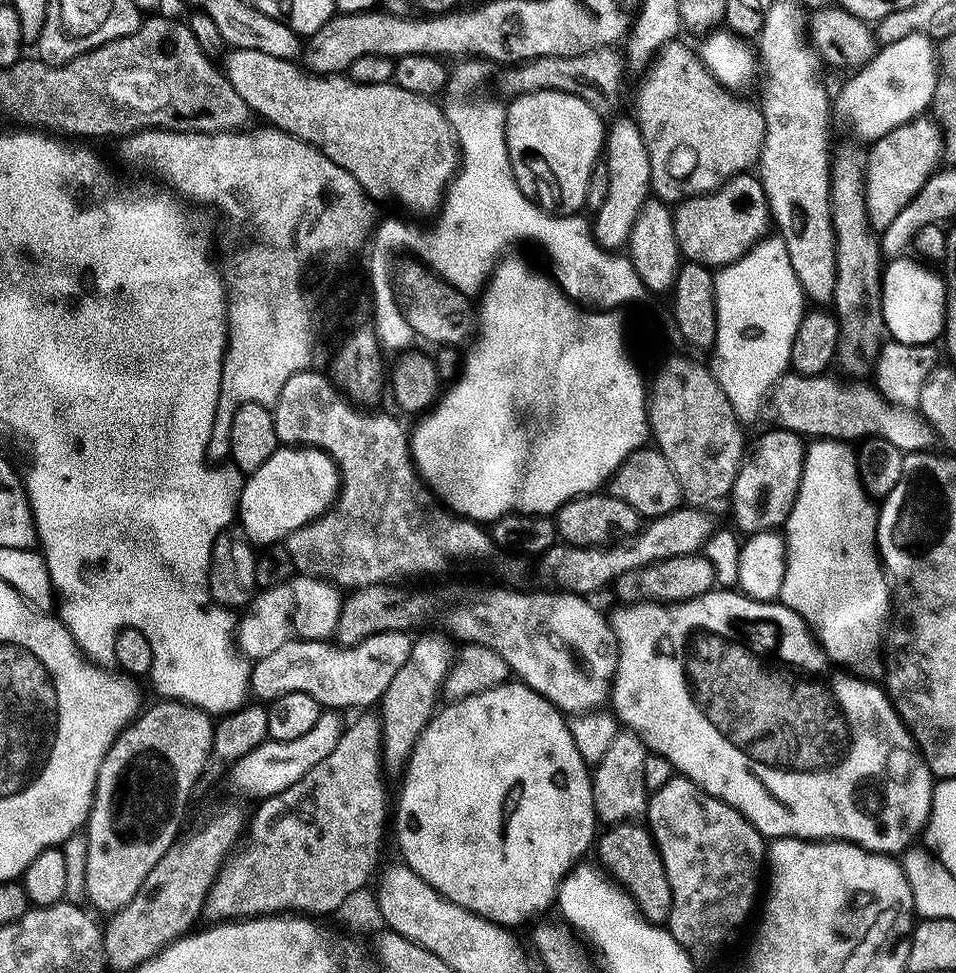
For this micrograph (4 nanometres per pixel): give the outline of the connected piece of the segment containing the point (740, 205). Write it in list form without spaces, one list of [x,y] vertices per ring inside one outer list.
[[[741,174],[731,176],[722,187],[715,188],[712,192],[680,201],[675,205],[672,221],[674,222],[674,238],[678,238],[681,257],[685,261],[705,264],[708,268],[719,270],[734,263],[738,258],[742,258],[759,240],[769,235],[772,215],[766,198],[766,190],[762,186],[759,175]]]

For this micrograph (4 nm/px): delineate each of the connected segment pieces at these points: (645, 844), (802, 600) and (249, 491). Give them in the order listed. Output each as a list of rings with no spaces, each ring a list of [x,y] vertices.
[[[628,818],[613,823],[616,825],[609,832],[599,833],[594,852],[600,855],[599,867],[607,870],[612,879],[632,897],[645,920],[664,922],[672,916],[670,881],[666,878],[666,866],[662,866],[662,854],[658,854],[651,832],[643,823],[638,823]]]
[[[816,438],[807,445],[800,489],[783,533],[788,557],[779,595],[785,606],[793,608],[814,630],[829,660],[860,674],[868,674],[875,666],[876,651],[880,640],[882,648],[882,637],[890,620],[890,581],[876,551],[877,513],[864,490],[856,469],[856,453],[845,441]]]
[[[280,446],[258,470],[243,481],[238,505],[238,524],[256,546],[287,541],[294,530],[331,509],[340,491],[340,469],[321,448]]]

